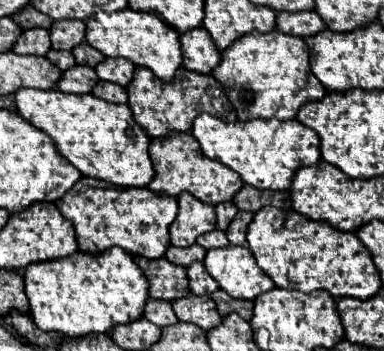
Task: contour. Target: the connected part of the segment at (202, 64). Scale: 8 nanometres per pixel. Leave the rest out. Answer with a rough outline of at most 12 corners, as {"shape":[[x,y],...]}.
{"shape":[[202,27],[180,37],[184,67],[208,75],[222,61]]}

